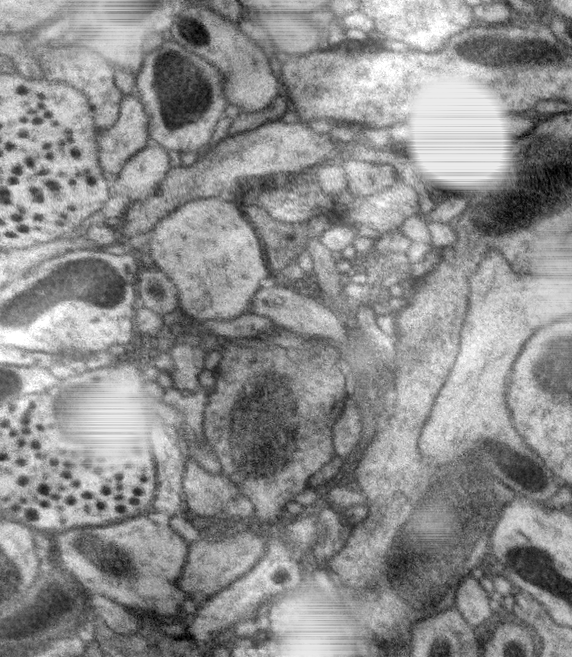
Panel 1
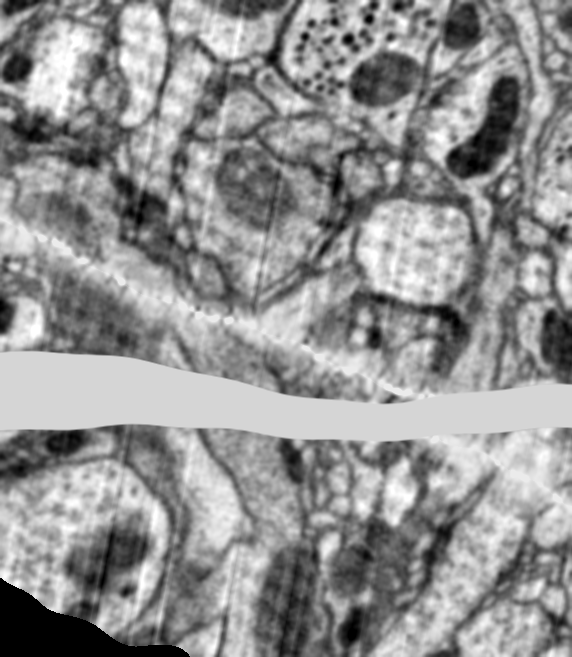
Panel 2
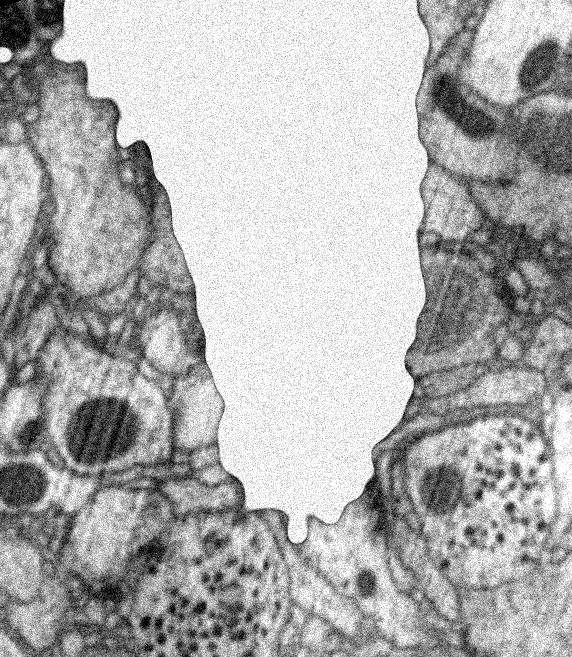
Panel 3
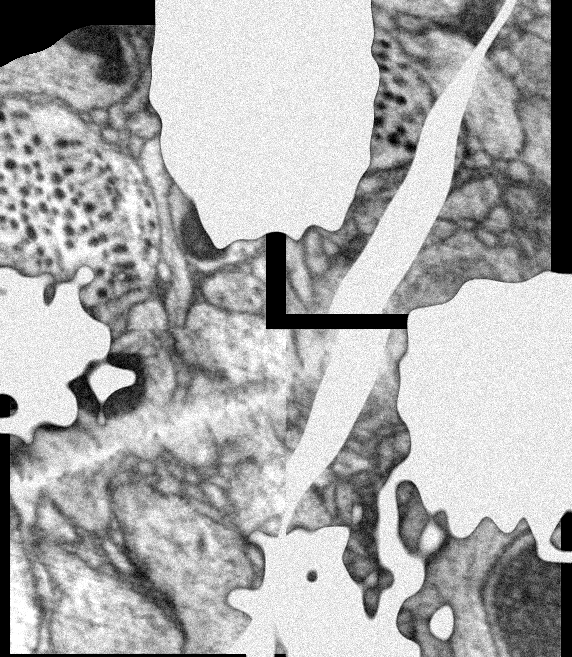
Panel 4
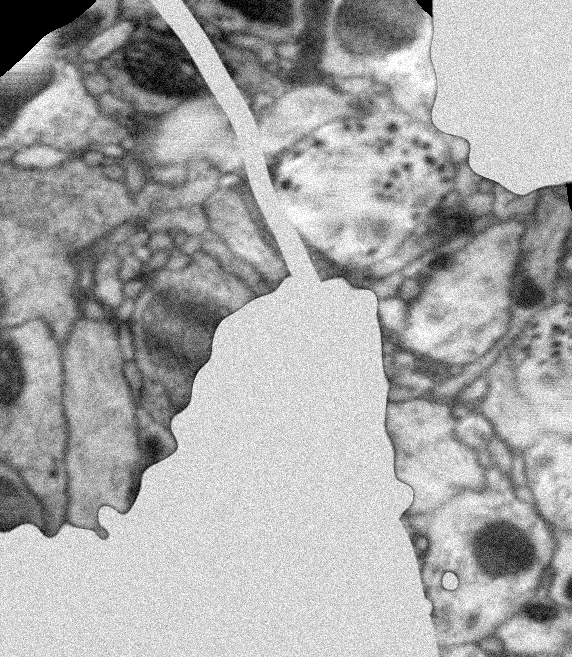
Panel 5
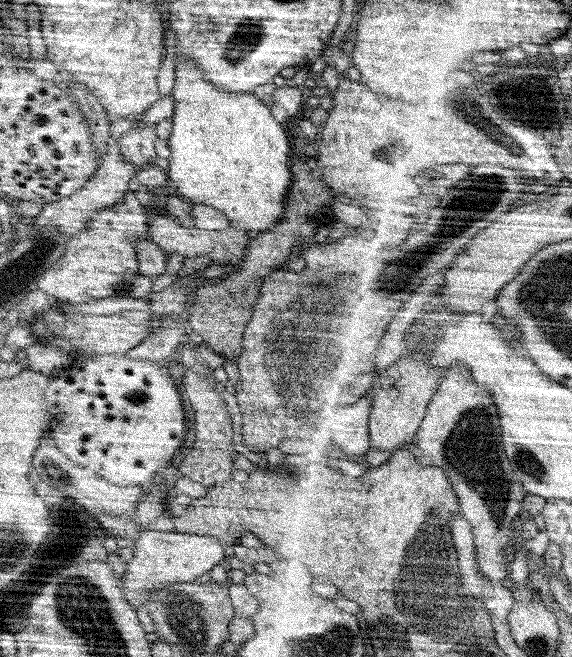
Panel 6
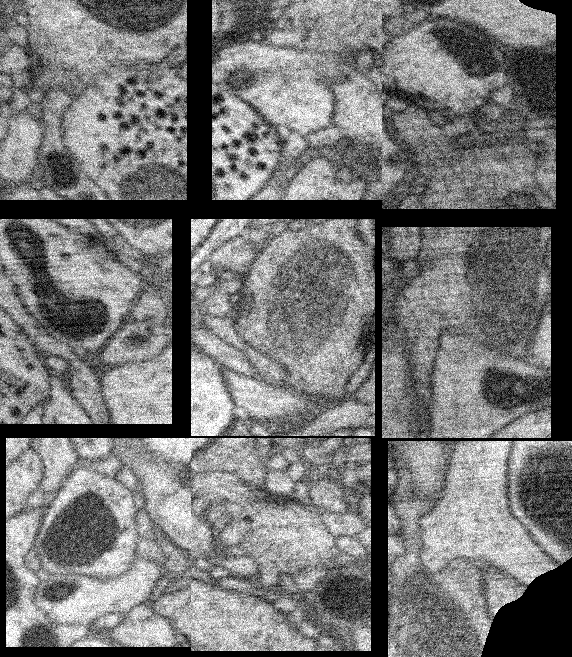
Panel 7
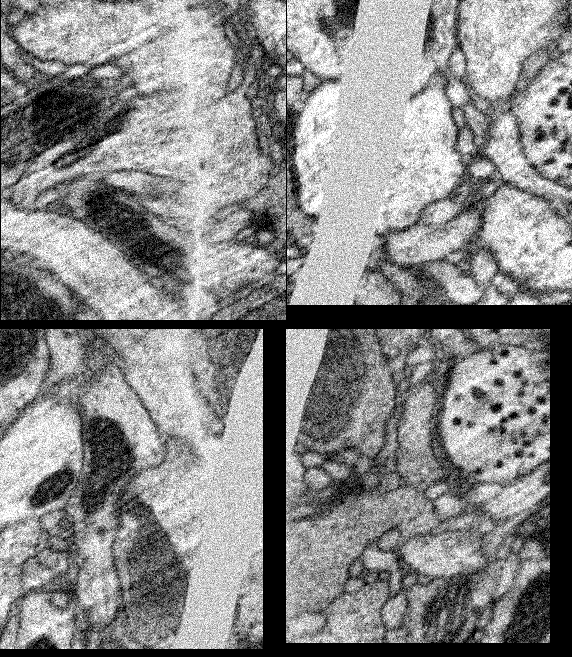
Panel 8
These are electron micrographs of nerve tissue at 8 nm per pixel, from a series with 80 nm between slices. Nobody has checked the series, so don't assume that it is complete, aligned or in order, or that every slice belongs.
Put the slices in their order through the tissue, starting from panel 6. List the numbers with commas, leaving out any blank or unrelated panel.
6, 8, 5, 3, 4, 7, 1, 2

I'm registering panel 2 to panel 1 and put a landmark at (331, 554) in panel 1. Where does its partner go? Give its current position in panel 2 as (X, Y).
(119, 168)

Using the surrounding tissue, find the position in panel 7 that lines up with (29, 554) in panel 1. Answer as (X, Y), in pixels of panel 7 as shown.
(173, 41)

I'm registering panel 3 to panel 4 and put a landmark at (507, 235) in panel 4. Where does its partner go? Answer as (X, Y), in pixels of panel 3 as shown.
(516, 333)

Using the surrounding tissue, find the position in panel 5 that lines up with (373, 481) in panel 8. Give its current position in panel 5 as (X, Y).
(180, 227)

